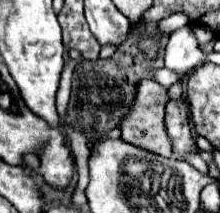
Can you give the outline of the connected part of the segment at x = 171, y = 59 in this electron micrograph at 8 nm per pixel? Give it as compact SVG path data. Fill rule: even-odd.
M184 25L184 29L176 29L170 35L168 45L164 49L166 67L182 73L196 67L200 61L204 61L204 53L198 47L198 39L194 35L192 25Z

